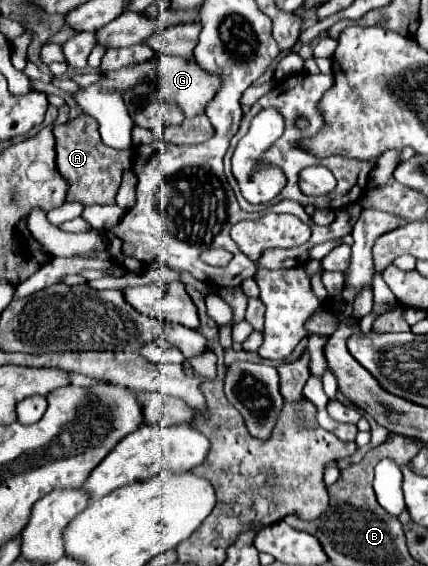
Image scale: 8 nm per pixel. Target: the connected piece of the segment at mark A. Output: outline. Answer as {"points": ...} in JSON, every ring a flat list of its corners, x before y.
{"points":[[72,119,54,127,56,137,56,169,68,183,66,201,78,201,82,205,112,205,114,195,122,183,124,169,132,167,132,149,112,149,102,143,96,121]]}

